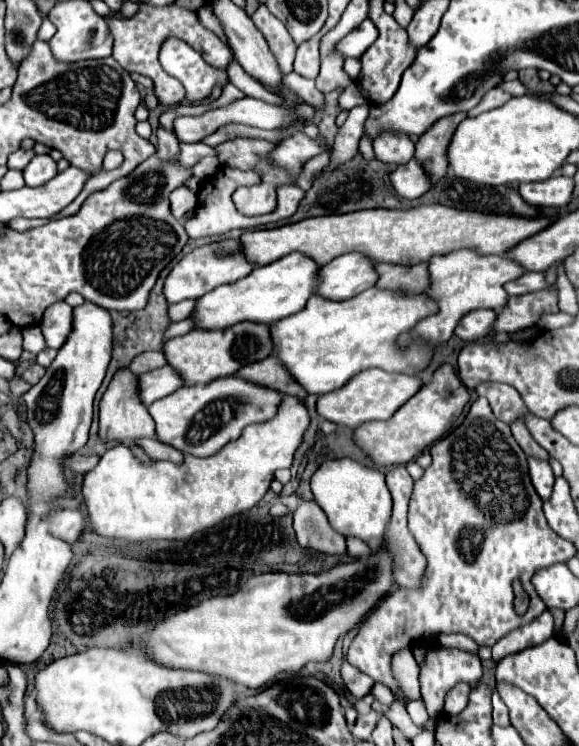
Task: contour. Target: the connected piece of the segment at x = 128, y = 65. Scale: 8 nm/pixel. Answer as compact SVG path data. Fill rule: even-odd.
M175 4L163 6L163 8L153 8L153 6L143 6L133 18L127 20L115 20L107 18L111 34L115 36L113 44L113 58L127 70L127 72L137 72L143 76L149 76L155 84L155 94L159 98L159 104L169 108L177 106L185 100L185 88L177 78L169 78L169 74L161 68L159 64L159 50L165 38L181 38L187 42L191 48L201 52L205 62L219 70L227 70L227 66L233 60L233 52L225 42L207 42L207 28L203 28L197 20L197 14L185 8L179 8Z

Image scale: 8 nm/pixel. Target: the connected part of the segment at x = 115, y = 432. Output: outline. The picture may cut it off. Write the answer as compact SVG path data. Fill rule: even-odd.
M129 366L115 372L107 392L103 394L99 404L99 424L99 436L103 440L131 442L139 438L155 438L155 422L139 398L139 380L137 374L129 370Z

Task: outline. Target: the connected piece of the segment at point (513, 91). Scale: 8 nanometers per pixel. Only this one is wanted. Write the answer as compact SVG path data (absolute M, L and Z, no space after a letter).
M513 80L513 82L501 82L501 88L503 88L505 92L509 92L511 96L523 96L523 94L529 92L519 80Z

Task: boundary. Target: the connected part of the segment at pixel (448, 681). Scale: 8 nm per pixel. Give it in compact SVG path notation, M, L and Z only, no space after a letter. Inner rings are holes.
M431 648L425 664L421 666L421 694L429 716L443 714L445 694L459 682L479 682L479 656L461 650L435 650Z

